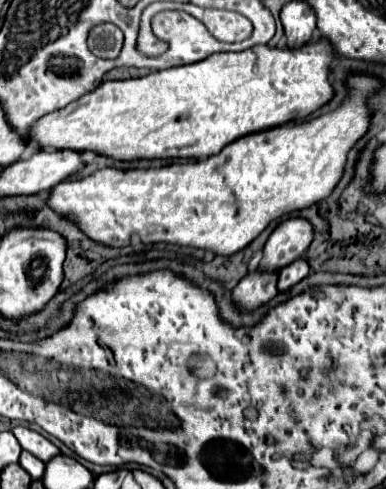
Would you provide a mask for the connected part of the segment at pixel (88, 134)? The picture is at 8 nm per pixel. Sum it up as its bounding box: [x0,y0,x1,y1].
[29,39,333,161]

